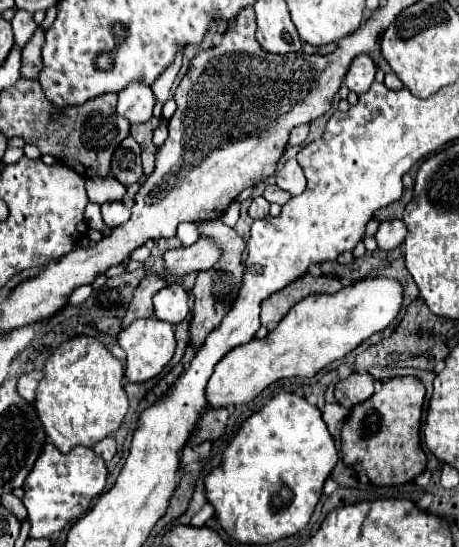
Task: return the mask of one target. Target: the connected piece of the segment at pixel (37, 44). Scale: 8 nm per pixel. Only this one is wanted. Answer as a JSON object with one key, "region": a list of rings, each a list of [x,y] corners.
{"region":[[[39,26],[31,40],[23,48],[23,66],[21,66],[21,76],[25,78],[39,78],[39,72],[43,70],[43,58],[41,50],[45,44],[45,30]]]}

